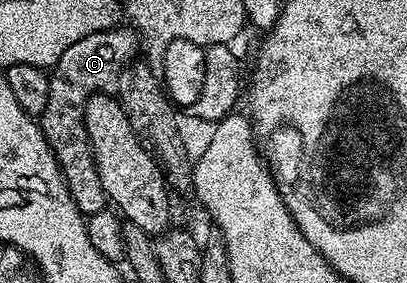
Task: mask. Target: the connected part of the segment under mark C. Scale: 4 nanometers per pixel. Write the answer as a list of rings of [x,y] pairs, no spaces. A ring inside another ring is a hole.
[[[120,25],[111,27],[107,31],[89,33],[89,37],[81,37],[81,41],[73,41],[65,53],[50,68],[47,80],[49,81],[49,101],[45,104],[42,115],[38,116],[39,128],[43,130],[45,141],[49,149],[53,149],[53,157],[65,177],[65,185],[77,205],[77,209],[86,217],[93,213],[101,213],[108,210],[109,200],[105,189],[101,185],[101,177],[97,173],[95,158],[91,152],[91,146],[87,140],[87,130],[83,124],[83,107],[87,104],[92,95],[107,93],[118,84],[121,73],[125,68],[130,67],[135,55],[139,51],[141,36],[134,27],[130,25]]]

